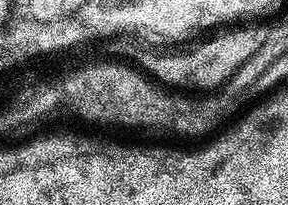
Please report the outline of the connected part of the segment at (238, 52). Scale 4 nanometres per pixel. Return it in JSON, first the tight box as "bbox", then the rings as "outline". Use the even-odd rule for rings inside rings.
{"bbox":[141,23,265,91],"outline":[[[249,23],[220,30],[208,36],[208,41],[199,44],[191,51],[179,51],[176,54],[149,51],[141,64],[142,70],[150,78],[155,77],[161,83],[177,87],[173,89],[187,91],[187,88],[213,89],[217,86],[220,88],[264,43],[265,33],[258,31],[255,26],[257,25]]]}

